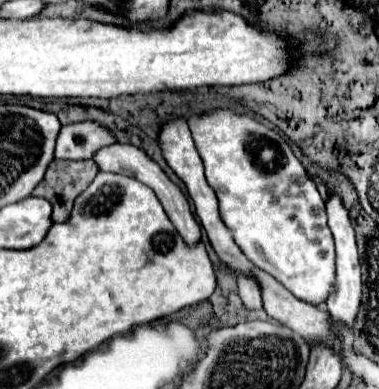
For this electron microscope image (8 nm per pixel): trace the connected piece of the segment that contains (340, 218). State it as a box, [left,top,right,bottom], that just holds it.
[326,193,362,325]

